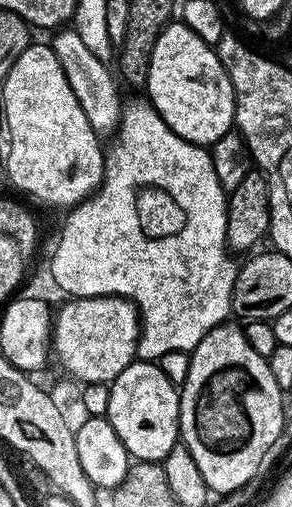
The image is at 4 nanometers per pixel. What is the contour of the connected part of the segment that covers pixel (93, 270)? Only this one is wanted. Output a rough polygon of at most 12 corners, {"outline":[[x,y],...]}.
{"outline":[[122,105],[51,276],[124,296],[138,359],[232,315],[210,151]]}

